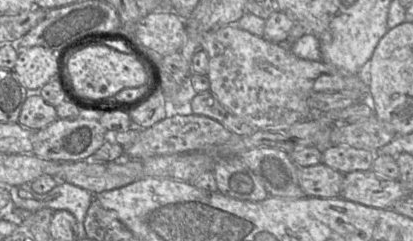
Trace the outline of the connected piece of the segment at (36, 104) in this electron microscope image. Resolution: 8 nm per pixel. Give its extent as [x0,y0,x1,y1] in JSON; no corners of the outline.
[17,94,57,131]

